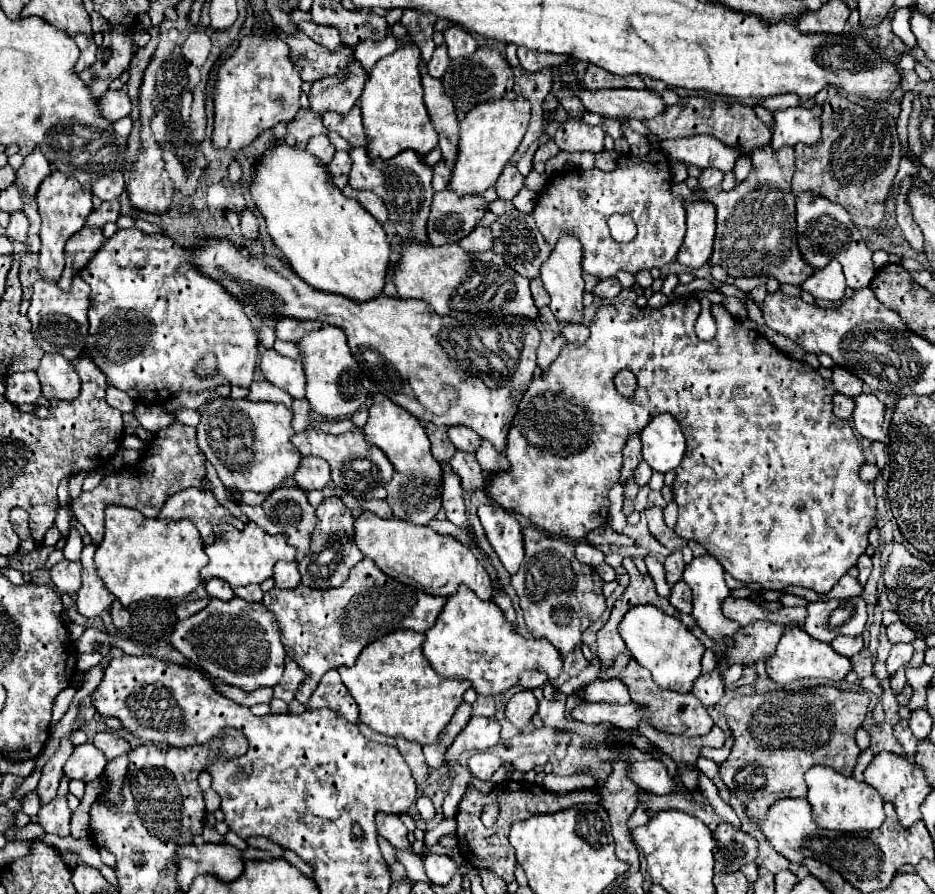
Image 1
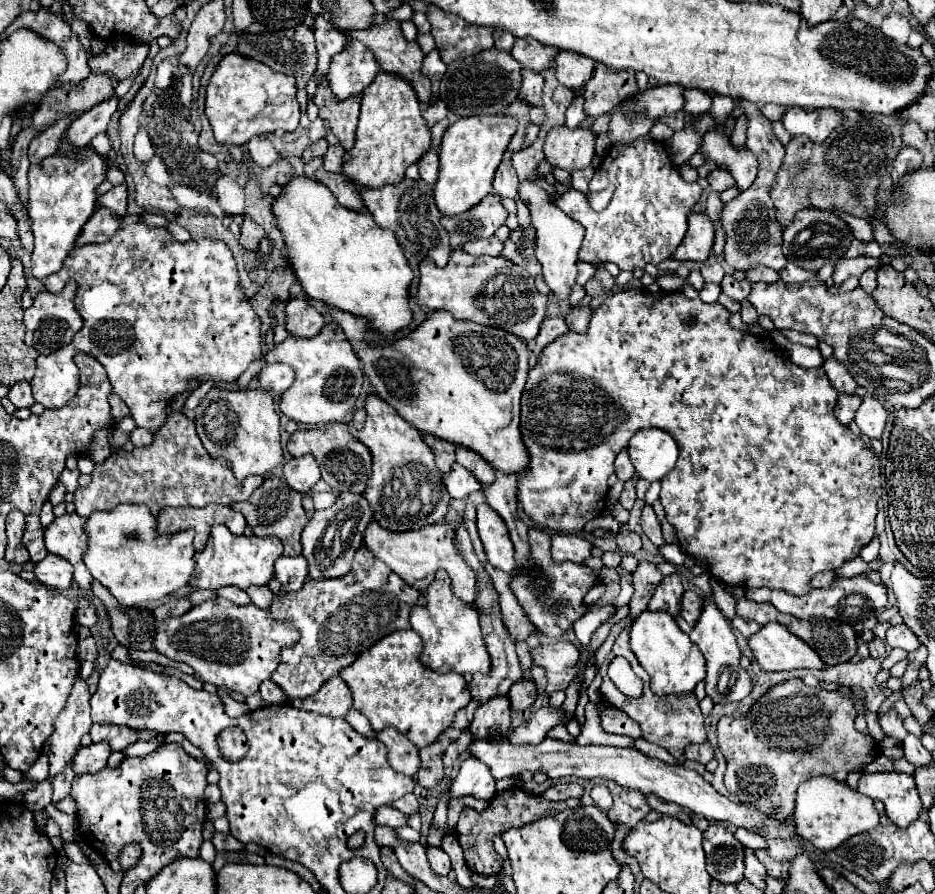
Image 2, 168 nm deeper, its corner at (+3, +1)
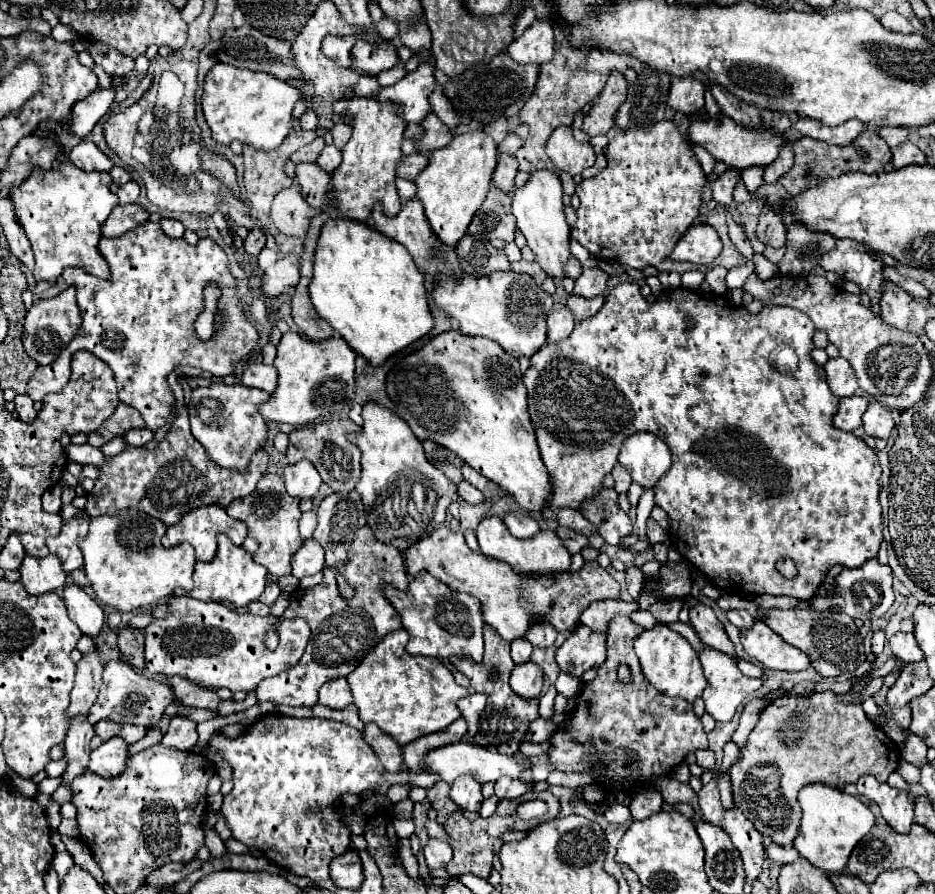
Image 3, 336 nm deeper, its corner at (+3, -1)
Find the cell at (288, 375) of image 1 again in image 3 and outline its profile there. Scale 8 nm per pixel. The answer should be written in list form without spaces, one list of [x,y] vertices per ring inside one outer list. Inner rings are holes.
[[[247,364],[247,368],[241,374],[241,382],[245,386],[253,386],[271,394],[277,386],[277,370],[275,366],[267,364]]]

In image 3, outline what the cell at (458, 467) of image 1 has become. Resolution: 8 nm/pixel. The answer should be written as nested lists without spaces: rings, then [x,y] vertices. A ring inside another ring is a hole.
[[[461,482],[459,484],[459,496],[467,502],[467,504],[471,504],[471,506],[475,506],[475,504],[481,504],[485,498],[483,498],[483,494],[477,490],[477,488],[473,488],[469,482]]]

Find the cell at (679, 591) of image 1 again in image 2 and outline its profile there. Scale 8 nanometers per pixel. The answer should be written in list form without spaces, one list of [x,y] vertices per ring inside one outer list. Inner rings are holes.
[[[687,590],[685,594],[683,594],[683,600],[681,600],[681,616],[689,622],[689,624],[695,624],[697,622],[697,618],[699,618],[699,614],[701,614],[701,596],[697,594],[697,592],[691,592],[691,590]]]

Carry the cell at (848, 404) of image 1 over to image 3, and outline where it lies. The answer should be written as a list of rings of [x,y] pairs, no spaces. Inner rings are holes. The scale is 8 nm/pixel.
[[[851,396],[851,398],[841,398],[839,400],[839,412],[833,418],[833,424],[839,430],[853,432],[855,428],[861,426],[861,416],[867,410],[869,400],[863,396]]]

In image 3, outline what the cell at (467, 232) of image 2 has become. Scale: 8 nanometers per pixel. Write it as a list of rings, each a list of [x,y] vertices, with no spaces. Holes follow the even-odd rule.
[[[491,188],[467,232],[487,240],[501,238],[505,242],[513,242],[517,224],[511,212],[511,196],[503,194],[499,188]]]

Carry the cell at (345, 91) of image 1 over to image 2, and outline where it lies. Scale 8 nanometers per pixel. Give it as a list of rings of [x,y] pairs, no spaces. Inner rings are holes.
[[[349,40],[343,52],[337,52],[327,72],[327,84],[337,100],[361,94],[361,90],[373,82],[379,72],[379,64],[369,48],[359,40]]]

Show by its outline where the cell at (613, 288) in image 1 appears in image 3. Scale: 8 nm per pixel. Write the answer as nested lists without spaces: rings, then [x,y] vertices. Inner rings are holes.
[[[583,268],[581,276],[575,280],[573,294],[583,298],[595,298],[605,292],[607,280],[609,280],[609,274],[603,272],[601,268]]]

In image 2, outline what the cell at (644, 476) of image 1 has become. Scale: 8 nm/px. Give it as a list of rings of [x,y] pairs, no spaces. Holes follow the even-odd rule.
[[[633,476],[631,480],[627,480],[625,482],[625,488],[623,488],[623,492],[621,492],[621,504],[627,508],[627,510],[631,510],[633,508],[633,502],[635,502],[635,484],[637,484],[637,480],[639,480],[639,476]]]

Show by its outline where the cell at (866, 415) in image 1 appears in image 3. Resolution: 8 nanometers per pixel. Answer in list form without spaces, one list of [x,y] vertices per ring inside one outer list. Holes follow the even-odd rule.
[[[871,402],[863,414],[863,428],[873,438],[889,438],[893,432],[893,418],[885,406],[879,402]]]

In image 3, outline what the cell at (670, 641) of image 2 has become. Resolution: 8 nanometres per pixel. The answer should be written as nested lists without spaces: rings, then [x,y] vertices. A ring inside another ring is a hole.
[[[663,624],[645,630],[639,638],[635,638],[635,654],[639,658],[643,676],[665,696],[681,696],[687,702],[695,702],[695,698],[699,698],[707,688],[707,680],[703,676],[697,652],[683,636]]]

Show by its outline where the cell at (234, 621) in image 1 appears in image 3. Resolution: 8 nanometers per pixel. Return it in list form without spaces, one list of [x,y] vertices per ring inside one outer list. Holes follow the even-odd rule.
[[[171,596],[167,602],[167,616],[153,620],[145,628],[145,666],[151,674],[181,676],[207,690],[229,688],[231,692],[237,692],[237,690],[253,692],[261,680],[295,666],[299,658],[303,656],[309,636],[311,632],[303,618],[295,618],[295,620],[279,618],[277,620],[273,616],[237,614],[219,602],[203,602],[191,596]],[[271,626],[279,626],[279,648],[277,650],[267,650],[263,644],[263,636]]]

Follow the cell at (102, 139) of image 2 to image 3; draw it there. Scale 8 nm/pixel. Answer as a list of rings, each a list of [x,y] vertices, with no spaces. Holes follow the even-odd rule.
[[[83,138],[71,152],[69,152],[69,160],[81,168],[81,170],[87,170],[87,172],[109,172],[113,168],[113,162],[89,140],[89,138]]]

